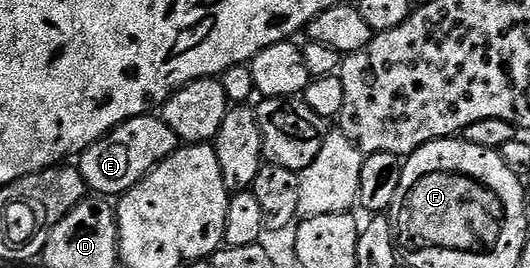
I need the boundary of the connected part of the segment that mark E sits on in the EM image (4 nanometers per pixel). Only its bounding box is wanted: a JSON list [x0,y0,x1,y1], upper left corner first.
[80,115,179,198]

